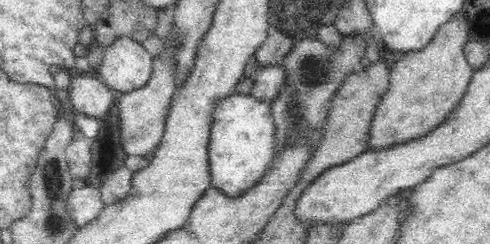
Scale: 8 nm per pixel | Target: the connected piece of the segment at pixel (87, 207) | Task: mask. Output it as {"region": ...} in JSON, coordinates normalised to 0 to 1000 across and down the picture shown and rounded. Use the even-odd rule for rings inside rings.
{"region":[[[173,746],[171,766],[149,775],[141,807],[143,869],[151,902],[171,926],[212,865],[218,832],[210,820],[206,766]]]}

